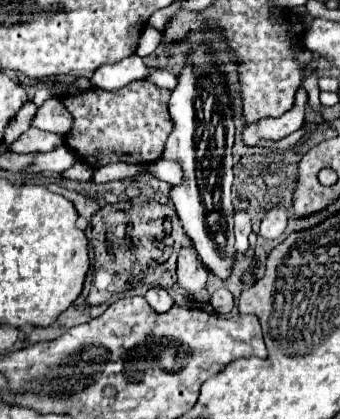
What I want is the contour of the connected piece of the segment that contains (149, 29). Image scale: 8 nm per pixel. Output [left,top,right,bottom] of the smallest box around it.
[137,26,161,58]

